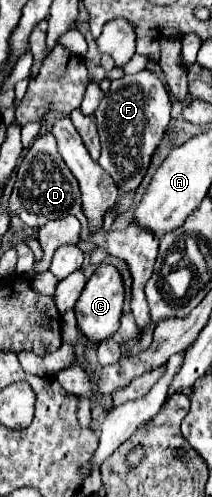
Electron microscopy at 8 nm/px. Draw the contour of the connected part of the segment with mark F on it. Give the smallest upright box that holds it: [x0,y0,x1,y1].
[95,70,171,192]

